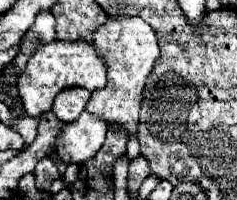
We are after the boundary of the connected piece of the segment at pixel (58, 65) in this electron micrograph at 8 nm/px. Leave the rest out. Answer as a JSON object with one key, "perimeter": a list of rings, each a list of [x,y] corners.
{"perimeter":[[[51,41],[43,47],[39,47],[27,61],[23,75],[19,77],[17,91],[23,99],[25,113],[29,117],[39,117],[53,109],[53,99],[63,89],[71,87],[83,87],[87,91],[103,89],[107,83],[103,61],[99,59],[97,51],[89,43],[63,43],[63,41]]]}

